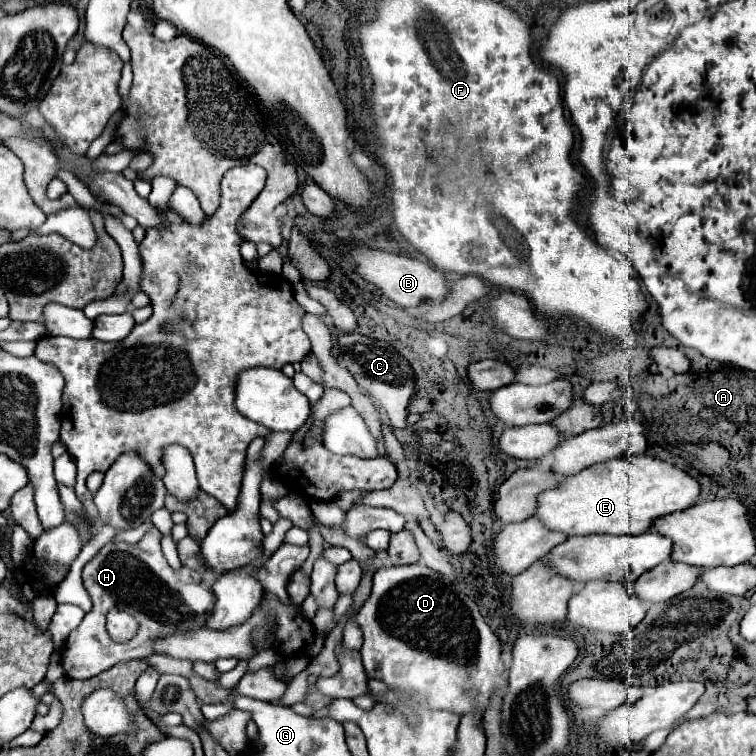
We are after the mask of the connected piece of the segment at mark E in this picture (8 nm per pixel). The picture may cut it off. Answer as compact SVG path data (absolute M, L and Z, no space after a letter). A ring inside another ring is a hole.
M626 455L626 457L614 457L604 463L596 463L576 475L564 477L558 487L544 491L538 497L538 511L534 513L534 517L538 517L546 529L560 531L568 537L588 535L588 533L642 535L642 533L650 531L652 519L660 517L660 515L668 515L672 511L688 509L690 505L694 505L698 501L700 501L700 485L696 479L692 479L682 469L678 469L666 461L646 457L646 455Z

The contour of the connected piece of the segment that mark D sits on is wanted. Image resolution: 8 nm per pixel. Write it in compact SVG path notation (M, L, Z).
M400 565L400 567L382 567L374 573L374 579L372 579L372 593L370 597L366 599L364 607L358 611L356 615L358 619L358 625L364 633L364 645L362 645L362 661L364 661L364 669L368 673L370 679L380 679L384 681L390 689L398 691L398 693L404 693L404 695L414 695L414 697L420 697L430 709L444 709L444 711L452 711L456 713L458 717L464 717L464 715L470 715L470 713L480 713L484 715L488 705L490 705L490 697L500 689L504 691L506 689L506 669L504 669L504 663L500 659L500 653L502 653L502 647L500 647L500 639L494 635L494 631L486 625L484 617L480 615L480 609L476 605L476 601L472 597L468 597L466 593L462 593L450 579L442 577L440 573L424 567L424 565Z

